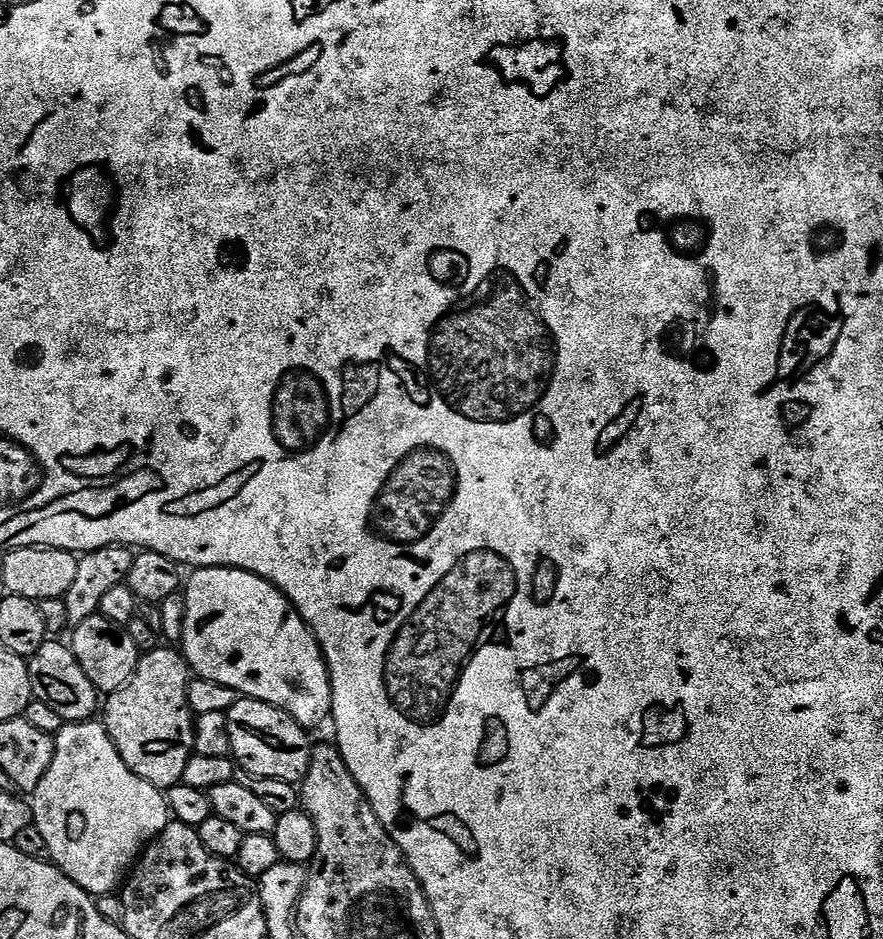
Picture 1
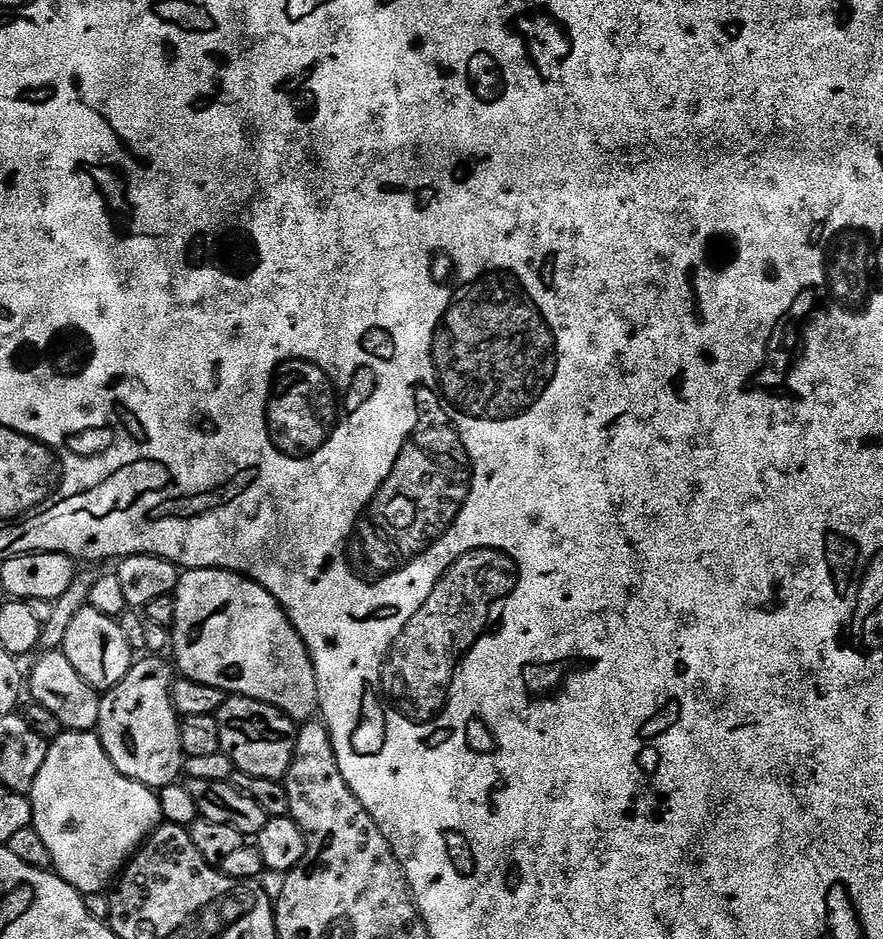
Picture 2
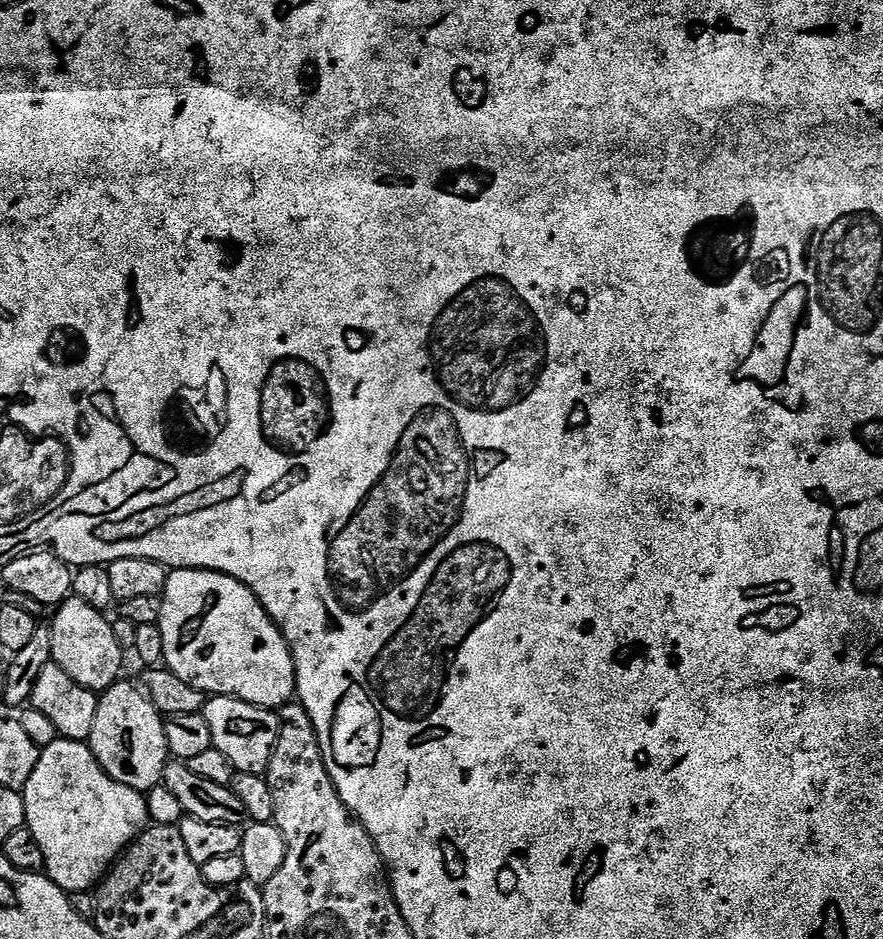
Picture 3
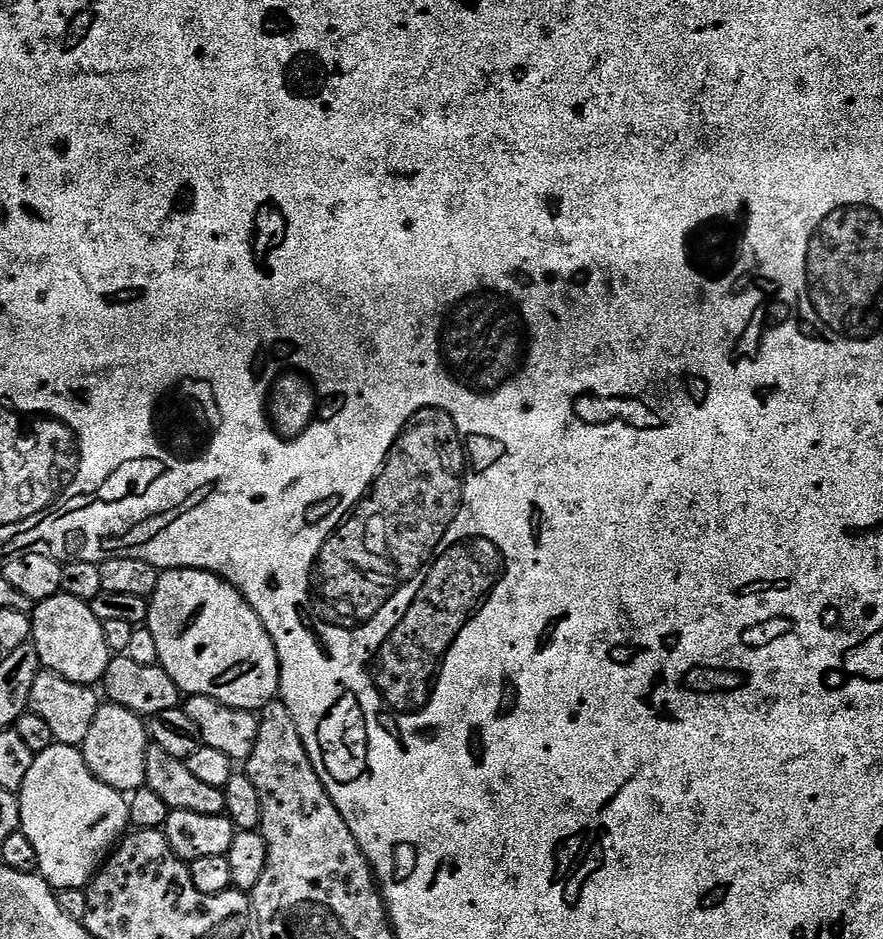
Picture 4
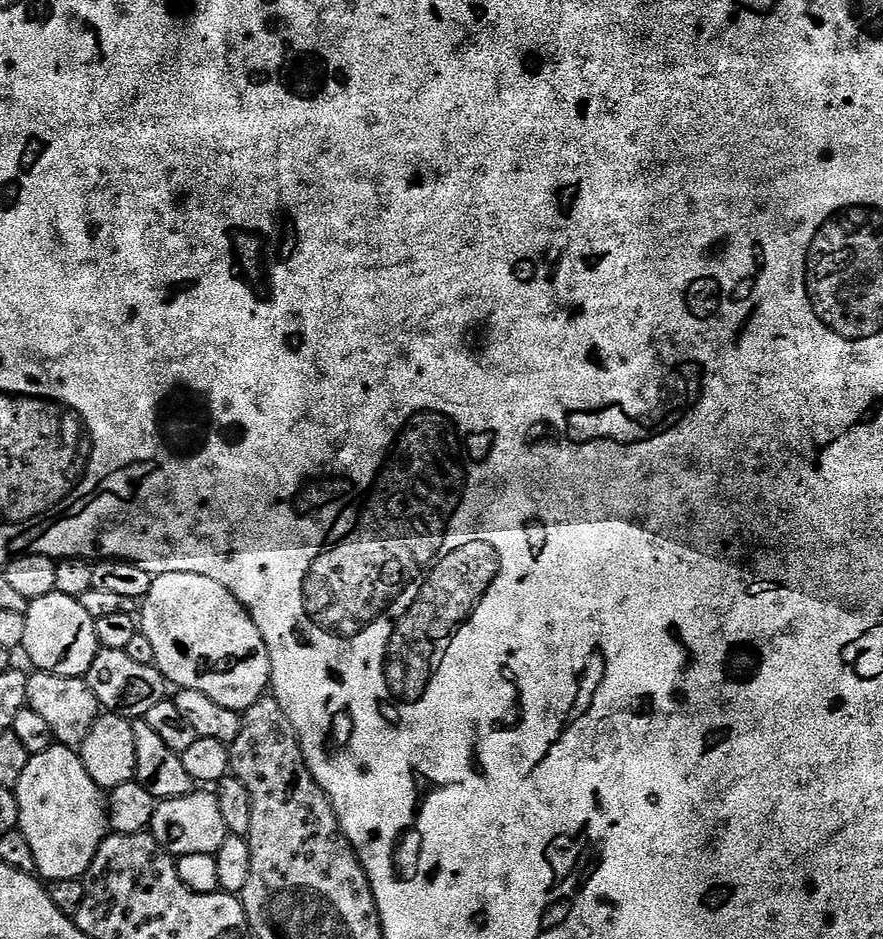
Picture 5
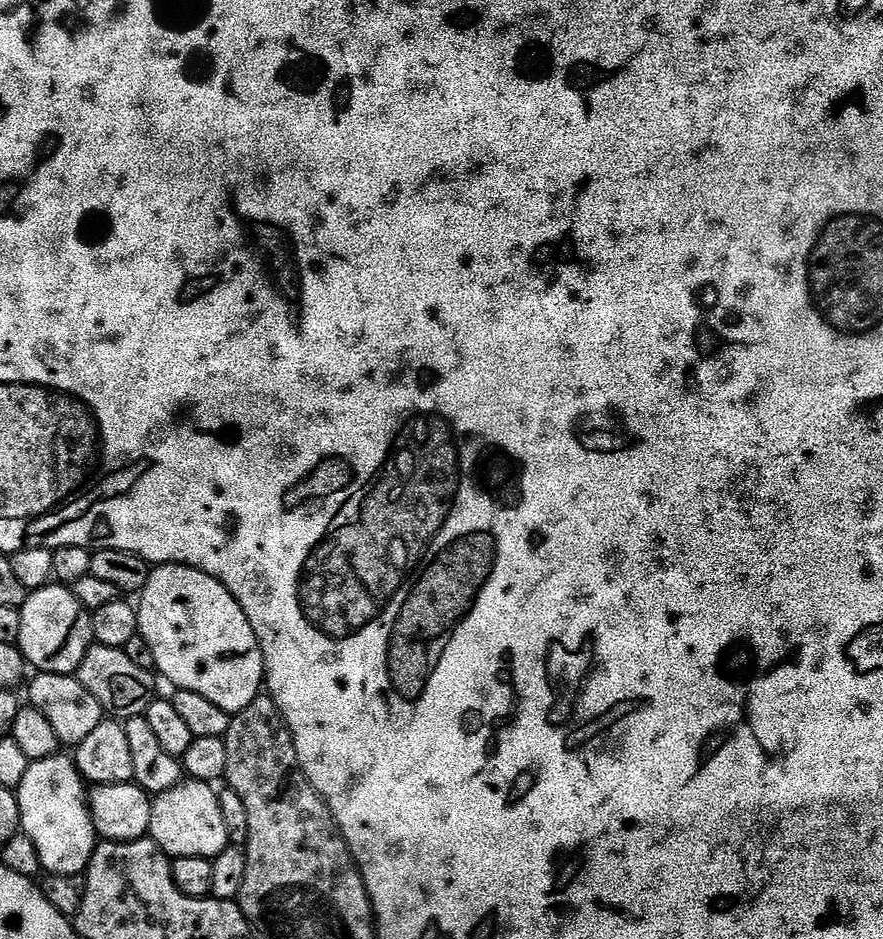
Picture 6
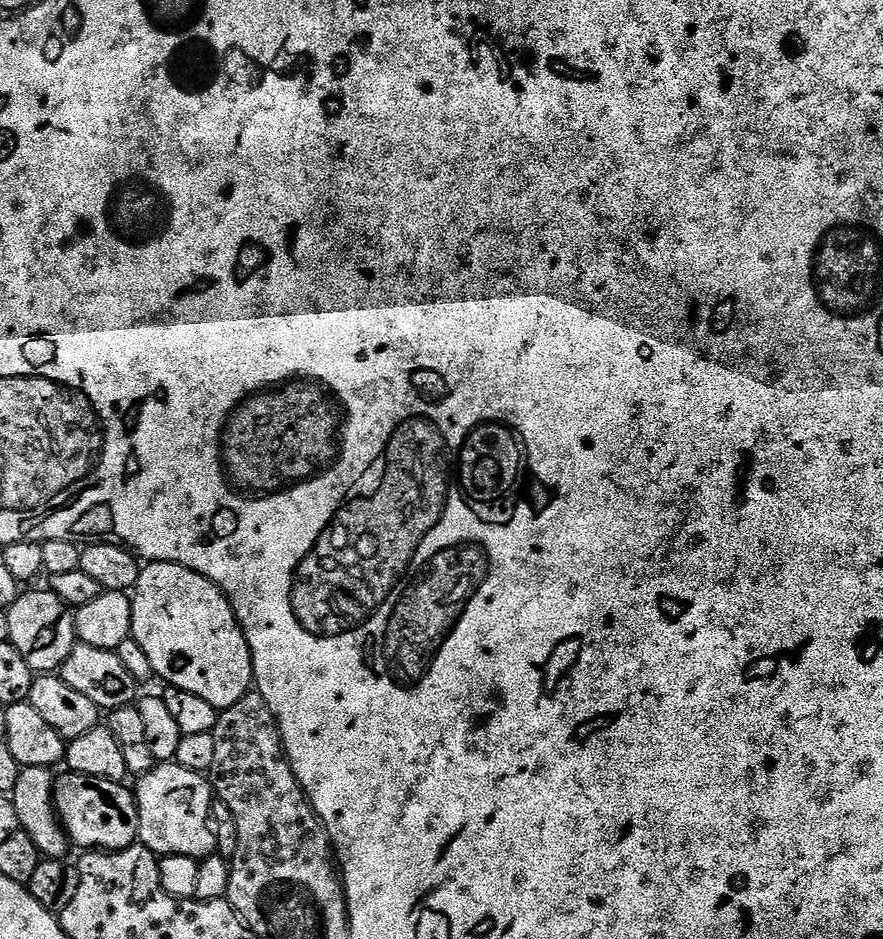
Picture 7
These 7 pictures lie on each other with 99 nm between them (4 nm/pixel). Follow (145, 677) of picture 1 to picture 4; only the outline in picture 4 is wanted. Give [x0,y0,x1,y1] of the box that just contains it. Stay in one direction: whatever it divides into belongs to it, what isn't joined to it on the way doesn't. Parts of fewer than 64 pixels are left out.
[82,702,150,794]

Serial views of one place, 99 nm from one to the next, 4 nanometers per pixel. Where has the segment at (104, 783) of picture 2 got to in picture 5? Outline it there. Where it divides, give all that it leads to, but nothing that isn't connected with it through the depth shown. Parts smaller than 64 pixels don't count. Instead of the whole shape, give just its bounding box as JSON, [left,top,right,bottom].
[14,743,110,882]

